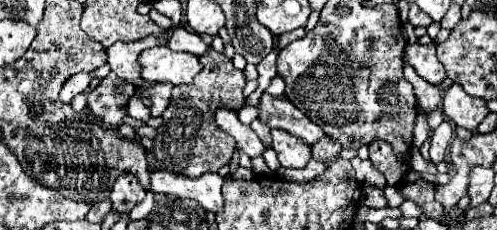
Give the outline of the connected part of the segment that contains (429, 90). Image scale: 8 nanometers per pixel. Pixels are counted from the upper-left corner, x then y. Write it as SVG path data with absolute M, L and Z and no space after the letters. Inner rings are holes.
M404 63L406 67L406 79L412 83L416 99L418 99L418 107L424 109L426 113L432 113L440 101L442 101L442 91L436 85L430 85L428 81L424 81L408 63Z

